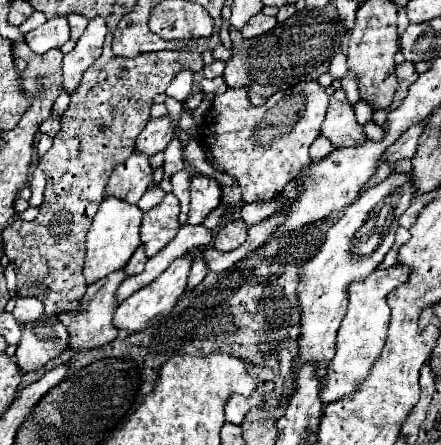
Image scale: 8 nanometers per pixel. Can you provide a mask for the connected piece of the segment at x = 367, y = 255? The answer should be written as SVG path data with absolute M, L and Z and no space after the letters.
M392 173L388 175L384 181L380 181L376 187L372 189L364 189L354 203L350 203L344 211L344 215L328 229L326 233L326 241L322 245L322 249L300 267L300 285L298 285L298 301L300 301L300 309L302 309L302 317L300 317L300 339L298 339L298 359L300 361L314 361L316 363L316 375L324 377L326 373L326 363L332 359L334 355L334 339L336 339L336 331L340 327L340 321L344 317L346 305L348 305L348 287L354 281L366 279L376 265L384 259L384 255L390 251L390 247L394 245L394 235L398 229L398 219L400 215L410 207L410 201L416 193L416 187L412 183L412 175L410 173Z

